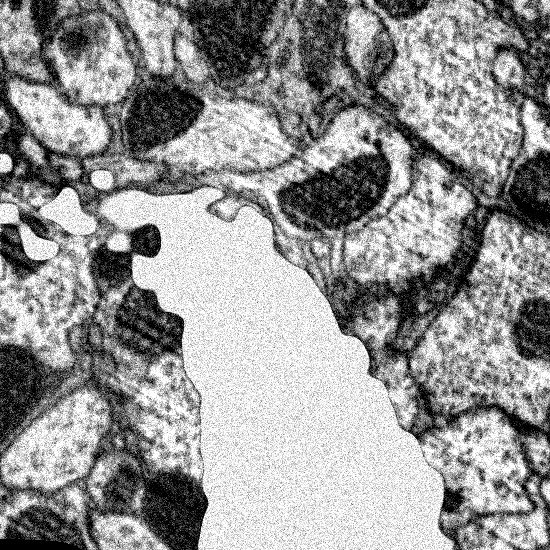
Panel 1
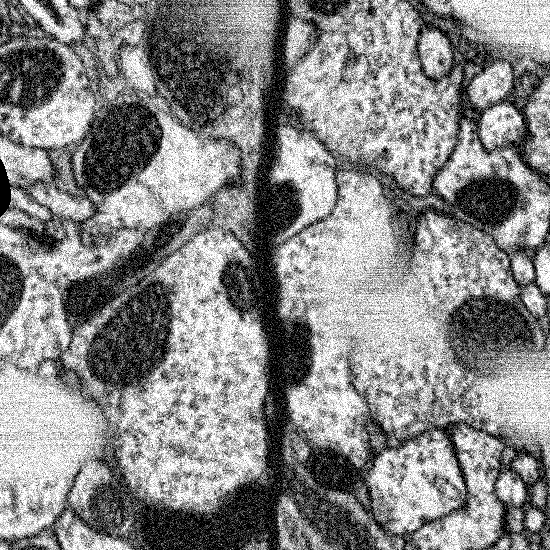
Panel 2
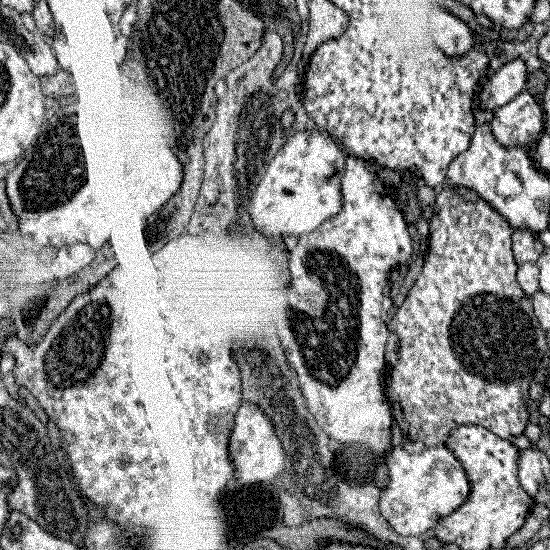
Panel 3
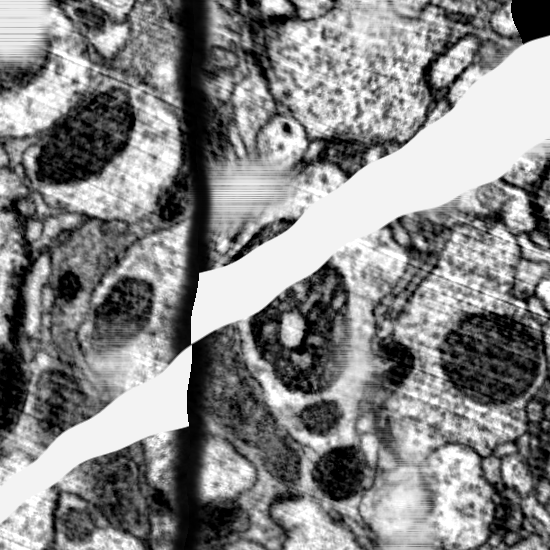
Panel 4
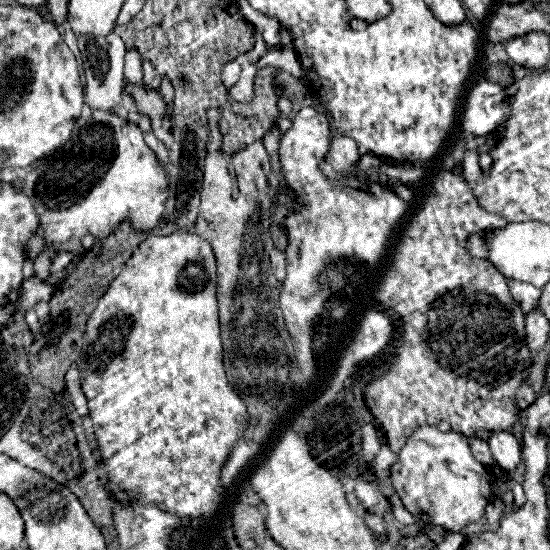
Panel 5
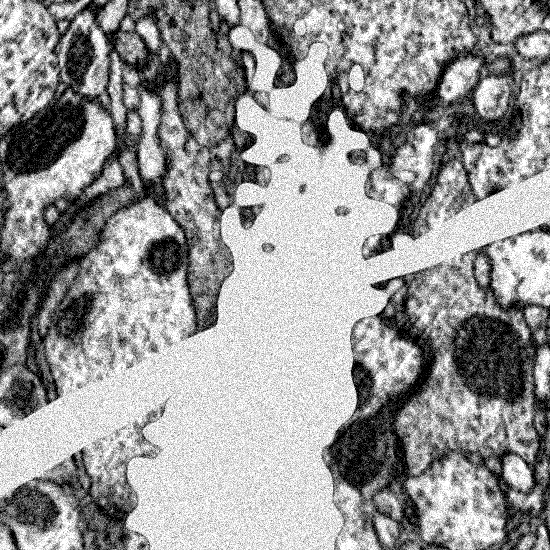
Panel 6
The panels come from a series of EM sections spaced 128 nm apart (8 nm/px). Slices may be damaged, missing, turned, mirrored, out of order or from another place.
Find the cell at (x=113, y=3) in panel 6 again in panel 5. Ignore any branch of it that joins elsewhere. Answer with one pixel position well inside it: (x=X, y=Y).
(x=133, y=59)

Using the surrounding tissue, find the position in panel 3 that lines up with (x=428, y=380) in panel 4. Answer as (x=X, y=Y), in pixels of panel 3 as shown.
(x=436, y=364)

